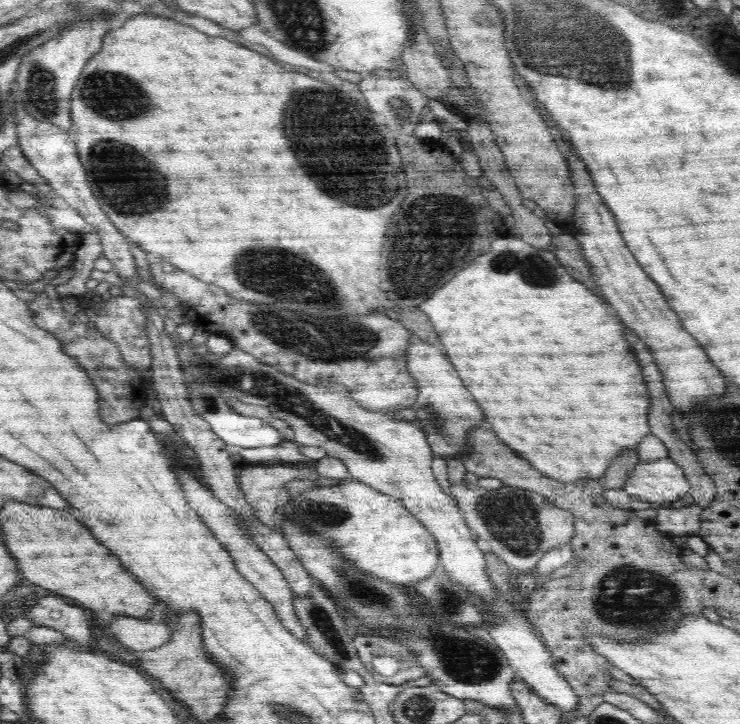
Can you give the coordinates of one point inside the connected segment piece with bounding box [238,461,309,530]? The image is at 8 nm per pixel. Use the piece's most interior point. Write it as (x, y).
(262, 484)

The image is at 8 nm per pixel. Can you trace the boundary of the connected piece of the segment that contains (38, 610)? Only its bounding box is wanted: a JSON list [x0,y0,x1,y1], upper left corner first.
[23,596,96,649]

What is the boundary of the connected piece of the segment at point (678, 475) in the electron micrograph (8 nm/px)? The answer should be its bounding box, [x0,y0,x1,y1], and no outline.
[622,457,690,506]

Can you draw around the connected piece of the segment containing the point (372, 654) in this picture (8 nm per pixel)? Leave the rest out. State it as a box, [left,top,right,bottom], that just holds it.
[354,636,428,684]

